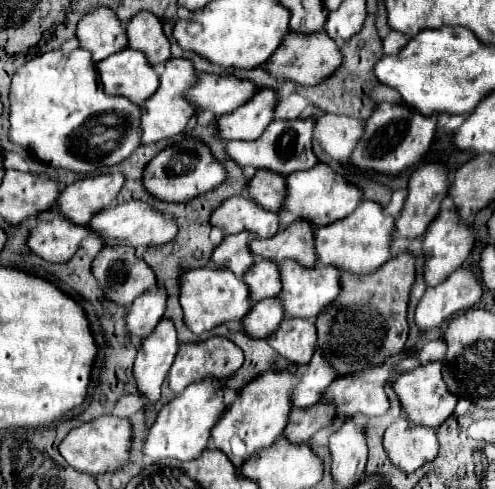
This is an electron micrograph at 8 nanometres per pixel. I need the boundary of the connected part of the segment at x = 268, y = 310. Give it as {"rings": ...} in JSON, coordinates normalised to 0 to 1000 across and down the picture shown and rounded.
{"rings":[[[562,609],[513,622],[493,646],[493,654],[485,654],[489,679],[505,691],[541,691],[545,679],[554,679],[554,671],[562,671],[566,658],[570,658],[570,622],[562,622]]]}

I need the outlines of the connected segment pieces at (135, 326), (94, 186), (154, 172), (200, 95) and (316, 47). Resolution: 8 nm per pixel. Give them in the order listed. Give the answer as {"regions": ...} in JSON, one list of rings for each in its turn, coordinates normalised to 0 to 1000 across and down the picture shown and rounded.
{"regions":[[[[327,589],[279,605],[279,613],[271,613],[255,646],[255,687],[267,699],[287,699],[323,658],[331,634],[335,634],[335,597],[327,597]]],[[[242,352],[158,368],[125,384],[113,413],[117,429],[145,458],[174,458],[190,434],[218,425],[234,409],[246,376],[251,360]]],[[[364,282],[360,303],[339,299],[331,303],[319,319],[311,319],[287,356],[287,376],[299,397],[307,397],[315,409],[327,413],[372,413],[388,409],[404,397],[416,397],[420,389],[432,389],[448,368],[457,368],[457,344],[436,331],[424,311],[404,294],[400,286],[388,282]]],[[[404,151],[396,172],[376,184],[372,200],[396,225],[420,225],[432,237],[448,237],[489,217],[521,180],[501,164],[481,164],[473,155]]],[[[590,65],[574,78],[574,86],[558,98],[558,106],[545,115],[537,143],[558,164],[582,164],[606,176],[638,176],[651,164],[659,164],[691,127],[691,110],[683,102],[683,90],[659,74],[659,65],[626,70],[626,74],[594,74]]]]}

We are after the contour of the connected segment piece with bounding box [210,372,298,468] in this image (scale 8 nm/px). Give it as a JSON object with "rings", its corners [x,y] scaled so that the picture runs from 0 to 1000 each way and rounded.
{"rings":[[[533,761],[489,789],[477,818],[453,838],[424,883],[432,916],[448,920],[469,941],[469,949],[485,957],[493,941],[505,937],[513,924],[554,908],[570,892],[578,851],[586,851],[586,793],[594,793],[598,781],[602,769],[590,769],[582,761]]]}

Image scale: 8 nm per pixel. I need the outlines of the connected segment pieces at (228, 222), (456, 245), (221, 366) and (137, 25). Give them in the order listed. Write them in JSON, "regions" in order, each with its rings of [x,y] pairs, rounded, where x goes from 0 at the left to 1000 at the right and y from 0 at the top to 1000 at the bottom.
{"regions":[[[[473,401],[453,409],[424,438],[424,462],[440,462],[457,483],[505,474],[513,487],[545,487],[562,474],[562,438],[521,425],[505,405]]],[[[917,425],[909,429],[889,429],[885,442],[869,454],[861,479],[857,479],[857,495],[853,495],[853,515],[857,515],[857,573],[861,585],[873,589],[881,581],[889,581],[893,573],[901,573],[917,552],[925,552],[933,544],[933,536],[945,528],[945,519],[954,515],[958,503],[958,479],[949,462],[929,462],[925,458],[925,442],[917,442]]],[[[424,691],[416,699],[400,699],[400,703],[364,703],[364,716],[356,724],[356,736],[339,761],[339,793],[352,806],[372,802],[372,793],[388,781],[404,781],[416,773],[432,773],[432,777],[457,777],[465,773],[493,740],[489,720],[457,691]]],[[[279,25],[255,53],[259,98],[295,110],[299,131],[331,131],[343,119],[343,86],[327,65],[327,45],[303,25]]]]}

